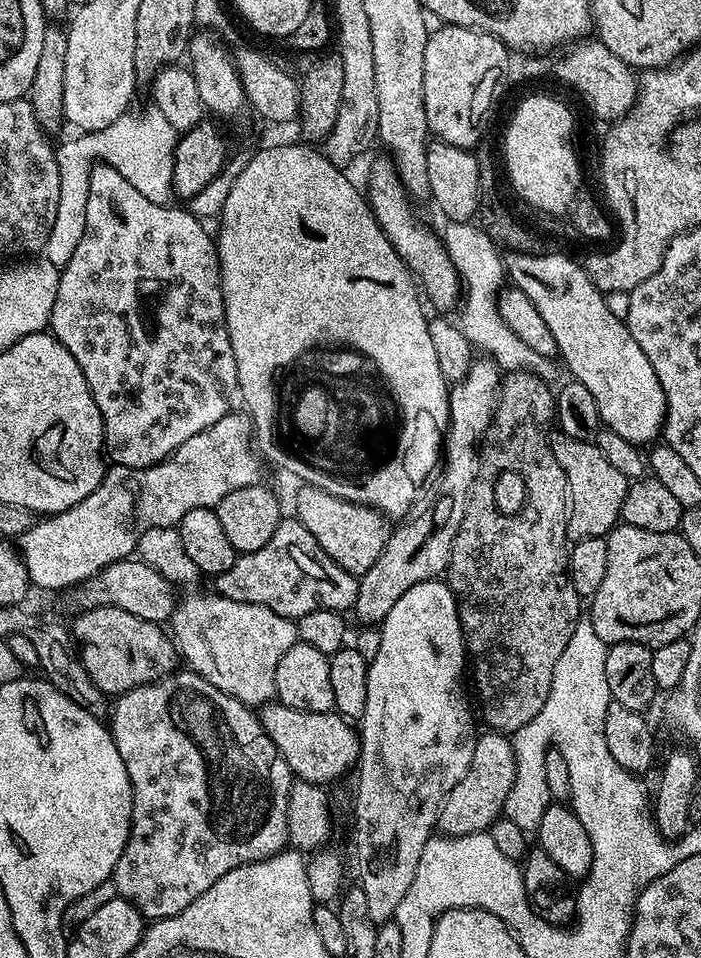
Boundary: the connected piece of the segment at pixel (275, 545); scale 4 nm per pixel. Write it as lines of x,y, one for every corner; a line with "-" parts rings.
284,518
281,519
278,530
274,530
270,542
266,542
266,546
262,546
262,550
237,555
234,566
230,566
230,570
215,577
214,584
216,584
214,585
215,591
219,595
230,598
234,602
266,606
270,610
274,610
274,614
298,618
302,614
310,614
310,610
334,610
344,614
347,613
347,608
348,611
355,609
360,581
346,570
342,570
342,566
338,566
338,562
334,562
328,557
326,550
322,550
322,546
318,546
314,534
310,534
310,530
306,530
306,526
302,526
300,520

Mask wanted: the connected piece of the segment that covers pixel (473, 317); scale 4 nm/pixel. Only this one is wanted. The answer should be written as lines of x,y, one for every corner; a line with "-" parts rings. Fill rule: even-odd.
449,221
442,231
442,239
450,254
451,261
464,281
464,299
462,314
458,317
460,329
466,340
475,349
484,350
496,366
503,371
530,371
545,380
552,379
556,368
555,361
548,356
535,353
502,321
497,308
499,292
506,282
506,262
499,248
477,223
454,223

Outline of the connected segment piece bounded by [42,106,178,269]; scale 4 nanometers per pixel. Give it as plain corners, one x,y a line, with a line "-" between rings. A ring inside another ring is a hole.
148,106
145,112
129,110
110,126
97,132
76,134
73,140
56,148
58,162
58,214
54,214
54,226
50,226
50,238
46,238
42,249
43,259
49,260
56,268
62,269
70,262
70,254
82,242
86,230
86,198
92,165
99,162
108,164
138,194
146,194
150,202
168,204
173,199
172,191
172,155
176,149
178,134
166,122
166,118
155,106

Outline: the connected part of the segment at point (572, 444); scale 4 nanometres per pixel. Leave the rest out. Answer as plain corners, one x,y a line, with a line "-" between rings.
559,430
548,437
554,458
566,474
568,483
568,539
575,542
594,538
607,537
620,520
622,502
626,498
629,486
627,476
618,474
618,469
606,462
606,454
596,448
595,443
586,440
575,440

